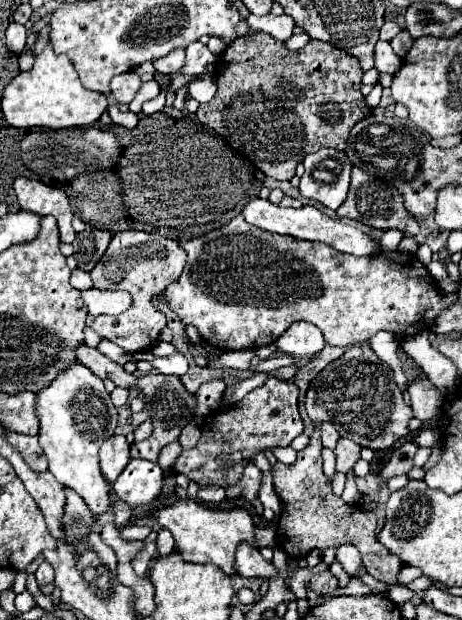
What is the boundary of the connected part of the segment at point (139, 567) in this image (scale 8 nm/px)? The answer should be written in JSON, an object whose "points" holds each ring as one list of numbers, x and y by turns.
{"points":[[147,544,147,546,143,546,143,550,135,556,135,560,133,560,133,570,135,570,135,574,137,576,145,576,147,574,147,570,149,570,149,564,151,564,151,560,155,558,155,544]]}

